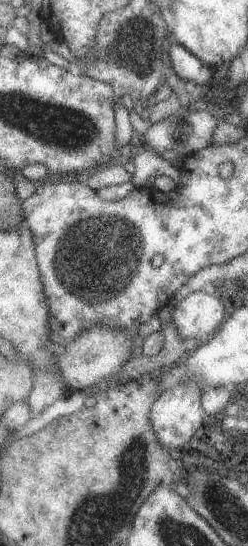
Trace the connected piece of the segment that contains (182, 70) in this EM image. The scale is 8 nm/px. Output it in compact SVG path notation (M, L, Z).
M168 44L168 56L172 64L172 70L183 81L193 82L199 88L208 84L212 78L211 68L203 64L180 45Z

